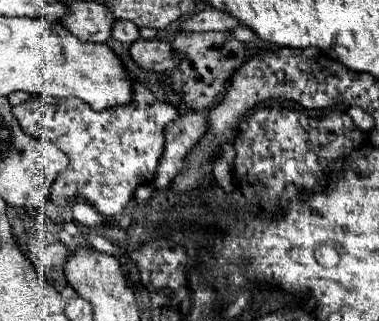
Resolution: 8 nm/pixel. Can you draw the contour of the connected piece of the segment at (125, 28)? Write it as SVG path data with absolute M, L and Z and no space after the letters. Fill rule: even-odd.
M114 21L112 39L120 43L134 43L138 39L138 27L130 21Z

